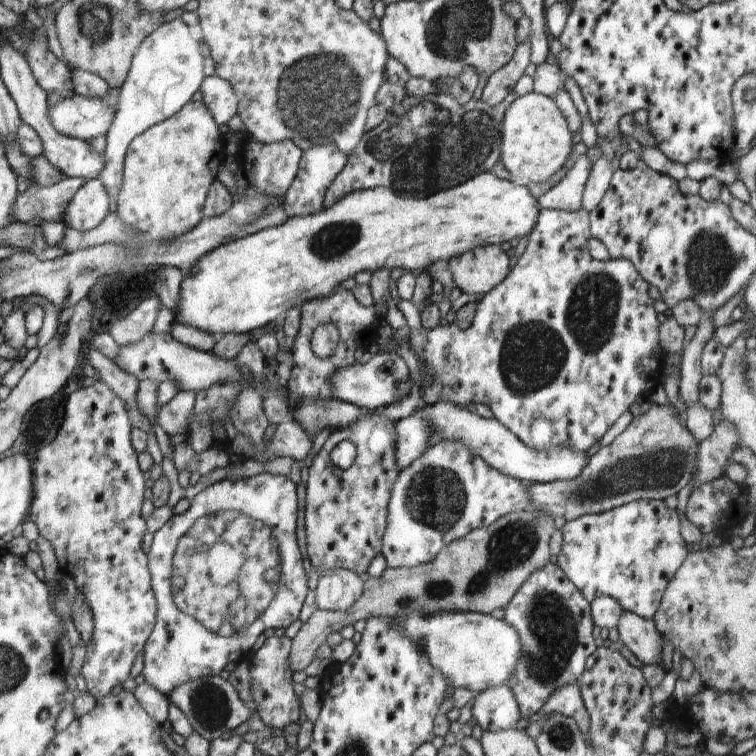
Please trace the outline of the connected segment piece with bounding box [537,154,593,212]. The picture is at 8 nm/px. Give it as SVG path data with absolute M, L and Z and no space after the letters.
M586 154L578 156L563 180L538 198L541 209L575 212L582 209L582 198L593 164Z

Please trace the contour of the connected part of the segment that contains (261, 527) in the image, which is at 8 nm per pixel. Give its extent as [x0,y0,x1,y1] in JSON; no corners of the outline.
[142,472,310,698]

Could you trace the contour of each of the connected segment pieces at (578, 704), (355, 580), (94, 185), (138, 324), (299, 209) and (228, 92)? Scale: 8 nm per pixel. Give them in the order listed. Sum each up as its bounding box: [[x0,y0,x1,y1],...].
[[529,682,590,743],[315,568,364,612],[62,178,112,231],[110,296,161,346],[280,142,348,217],[199,76,238,124]]

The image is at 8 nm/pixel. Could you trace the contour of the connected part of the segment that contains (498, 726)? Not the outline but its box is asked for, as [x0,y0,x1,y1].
[472,684,522,731]

